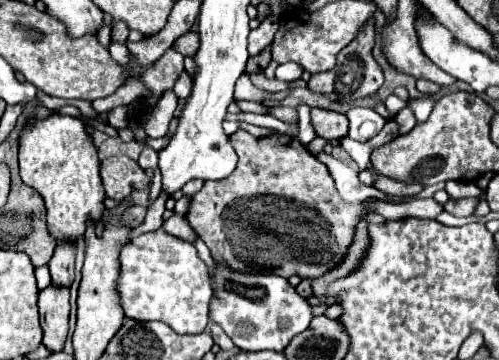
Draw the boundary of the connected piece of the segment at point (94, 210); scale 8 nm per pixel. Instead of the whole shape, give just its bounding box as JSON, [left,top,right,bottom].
[20,114,104,242]

